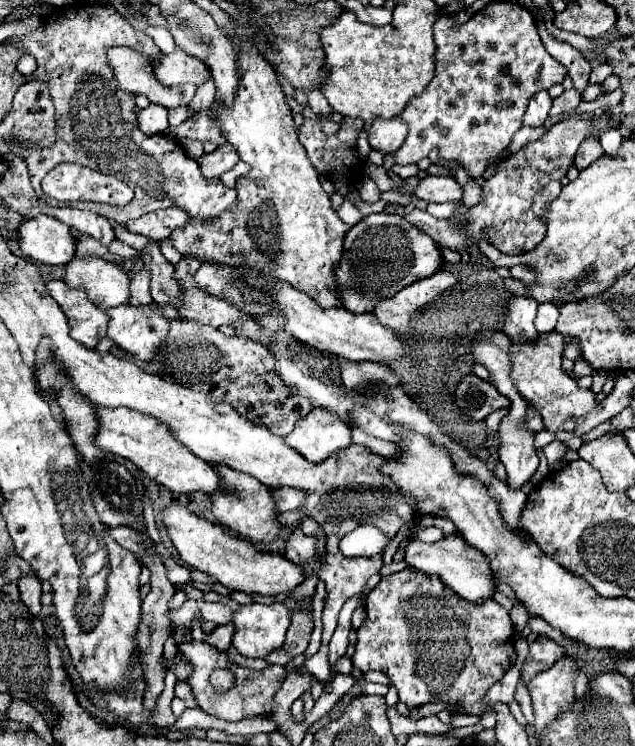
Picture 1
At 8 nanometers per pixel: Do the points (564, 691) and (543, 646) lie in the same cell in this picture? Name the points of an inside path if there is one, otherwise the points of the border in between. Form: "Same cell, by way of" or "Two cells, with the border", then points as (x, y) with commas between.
Two cells, with the border (527, 685), (532, 678), (535, 678), (539, 673), (544, 672), (544, 670), (548, 670), (548, 668), (551, 668), (566, 653)

